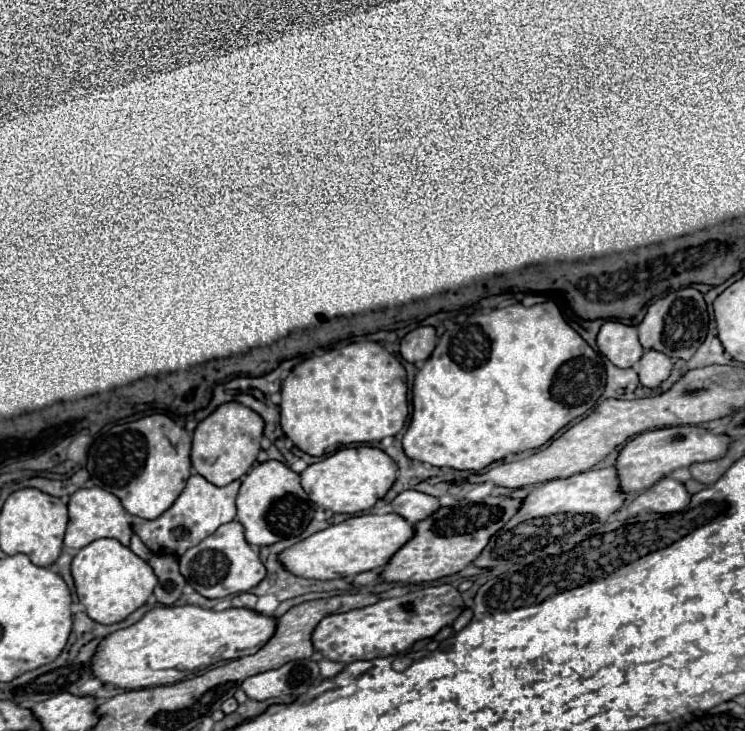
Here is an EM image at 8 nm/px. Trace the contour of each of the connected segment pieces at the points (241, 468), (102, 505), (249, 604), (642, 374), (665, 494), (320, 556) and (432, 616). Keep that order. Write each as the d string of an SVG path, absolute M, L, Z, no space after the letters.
M223 403L209 417L205 417L193 433L193 451L191 463L193 469L203 475L213 485L227 485L239 477L243 477L253 463L257 461L257 453L261 451L263 437L263 419L253 409L241 403Z
M91 487L91 489L77 489L71 497L69 497L69 523L67 523L67 531L65 531L65 547L69 549L81 549L85 545L89 545L95 539L101 537L113 537L117 541L121 541L123 545L129 545L131 539L131 523L129 523L129 513L121 507L121 501L101 489L101 487Z
M239 593L231 601L233 607L245 607L245 609L253 609L255 603L257 603L257 595L253 595L253 593Z
M645 351L635 365L639 381L645 387L657 387L661 381L665 381L671 373L671 367L673 361L661 351Z
M665 477L657 481L653 487L637 495L633 501L629 501L627 511L629 515L637 515L641 511L657 511L657 513L677 513L689 505L691 495L687 493L685 485Z
M387 513L387 515L357 515L349 517L343 523L329 525L323 531L317 531L309 535L307 539L295 543L293 547L281 551L277 559L281 559L281 565L305 579L349 579L357 573L375 569L375 567L385 567L387 561L393 557L393 553L405 545L413 537L413 527L401 515L397 513Z
M445 583L435 587L423 587L401 597L381 599L363 609L327 615L315 627L311 641L315 651L319 651L325 659L339 663L397 655L407 651L415 641L433 637L441 627L451 625L463 611L463 607L465 603L453 585Z

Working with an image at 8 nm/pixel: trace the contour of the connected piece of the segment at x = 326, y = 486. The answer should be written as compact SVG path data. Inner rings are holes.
M359 445L359 447L341 447L319 463L309 465L301 473L301 485L305 493L317 505L333 511L333 513L349 513L355 515L359 511L371 509L377 499L381 499L395 481L397 465L395 461L381 449Z

